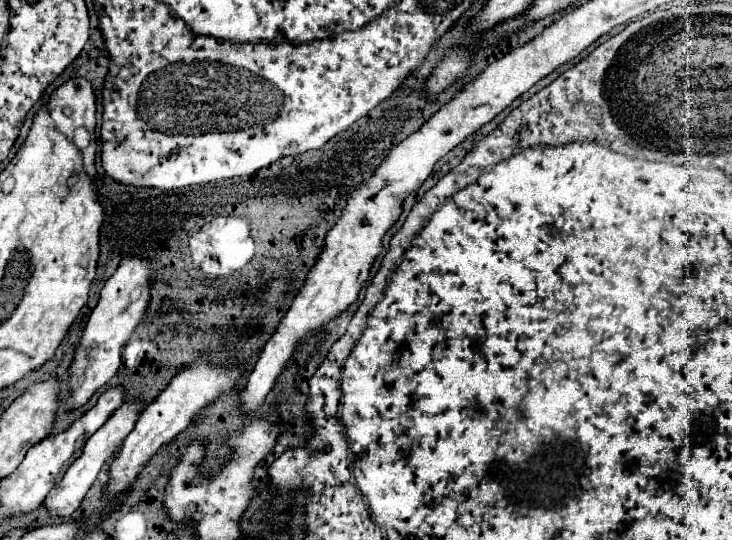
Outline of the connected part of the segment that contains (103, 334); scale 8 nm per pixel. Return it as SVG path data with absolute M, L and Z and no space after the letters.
M127 259L117 267L115 275L109 277L107 283L103 285L99 303L91 311L89 321L83 327L83 335L75 347L73 363L69 367L69 395L65 399L65 405L69 411L83 407L93 397L93 393L99 387L103 387L121 367L123 345L129 341L133 329L137 327L149 303L151 275L153 275L153 269L149 267L149 263L139 259Z

